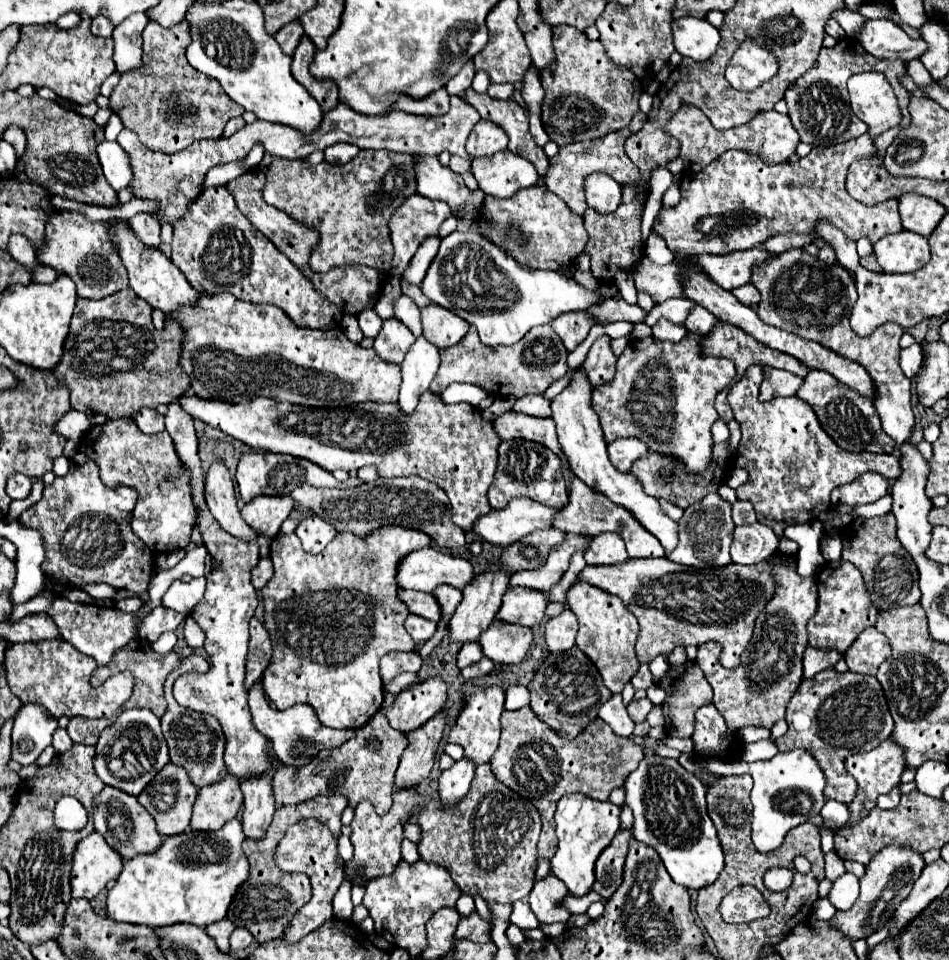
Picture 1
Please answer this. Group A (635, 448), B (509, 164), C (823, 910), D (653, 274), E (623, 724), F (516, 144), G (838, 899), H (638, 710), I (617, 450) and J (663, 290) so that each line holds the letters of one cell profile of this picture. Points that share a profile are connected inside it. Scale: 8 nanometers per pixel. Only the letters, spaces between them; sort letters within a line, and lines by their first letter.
A I
B
C
D J
E
F
G
H

